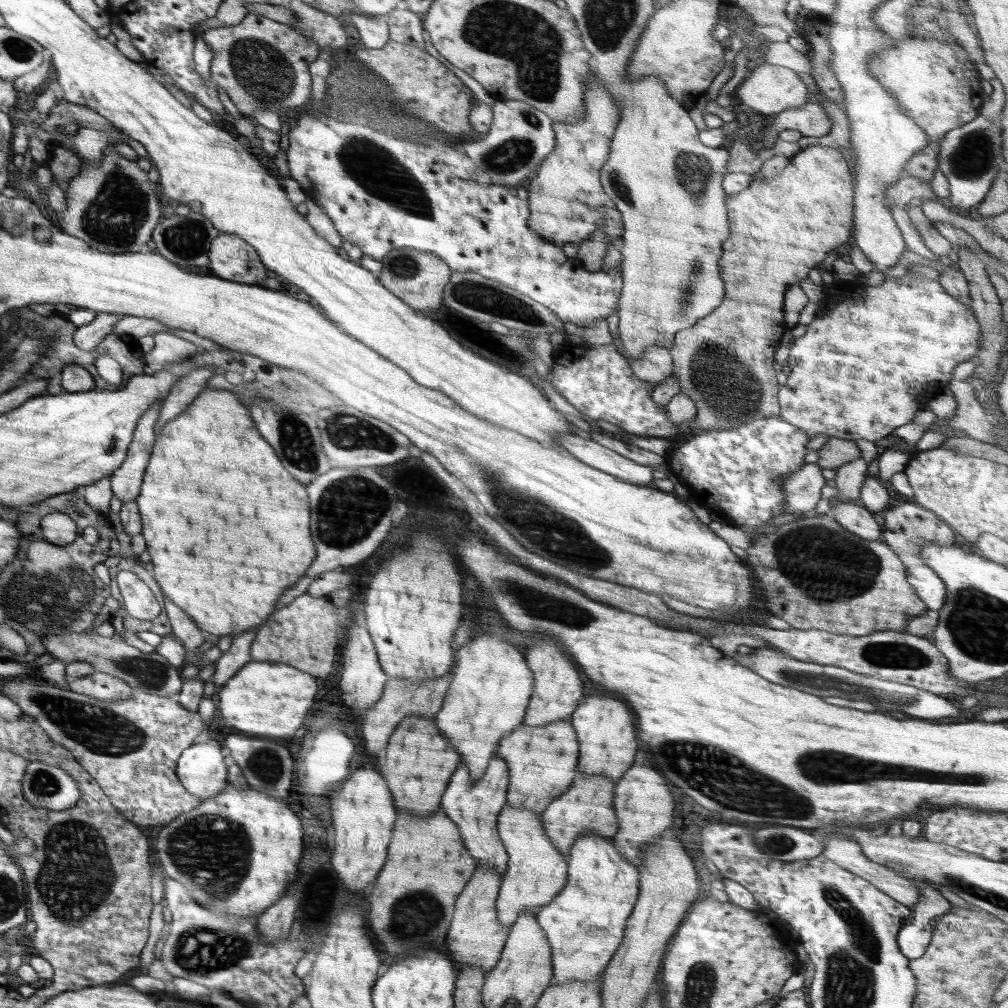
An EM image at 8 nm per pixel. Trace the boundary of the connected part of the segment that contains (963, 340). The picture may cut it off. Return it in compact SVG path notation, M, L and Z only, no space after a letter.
M906 274L902 278L886 278L882 286L863 287L862 285L854 284L854 289L858 294L861 294L863 300L850 298L850 292L846 294L846 298L840 296L840 290L835 296L839 298L838 303L834 304L834 308L830 312L826 312L821 318L815 318L811 324L806 326L806 334L791 341L789 347L788 366L792 368L788 375L786 384L779 386L778 401L780 408L780 416L786 419L786 422L806 431L808 437L814 438L818 433L824 433L830 437L841 438L844 440L875 440L884 438L892 433L895 428L904 426L909 422L913 422L916 412L927 407L932 396L928 396L928 388L932 382L949 382L952 379L952 372L960 364L967 360L974 359L978 354L978 341L980 339L980 326L977 318L971 309L968 309L965 304L953 298L941 286L941 283L932 279L917 278L913 274Z

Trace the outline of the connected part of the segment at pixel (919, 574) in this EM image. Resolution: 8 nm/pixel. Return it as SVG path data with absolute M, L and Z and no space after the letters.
M928 565L907 568L906 580L914 587L914 592L925 602L928 609L939 611L946 602L946 587Z

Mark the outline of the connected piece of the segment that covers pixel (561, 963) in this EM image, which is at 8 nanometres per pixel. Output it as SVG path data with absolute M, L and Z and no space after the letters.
M584 831L568 858L567 882L536 914L552 947L553 983L592 981L602 977L624 939L626 921L639 895L639 871L614 847L612 839Z

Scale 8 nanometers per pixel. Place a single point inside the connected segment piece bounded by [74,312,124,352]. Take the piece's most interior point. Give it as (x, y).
(87, 337)

